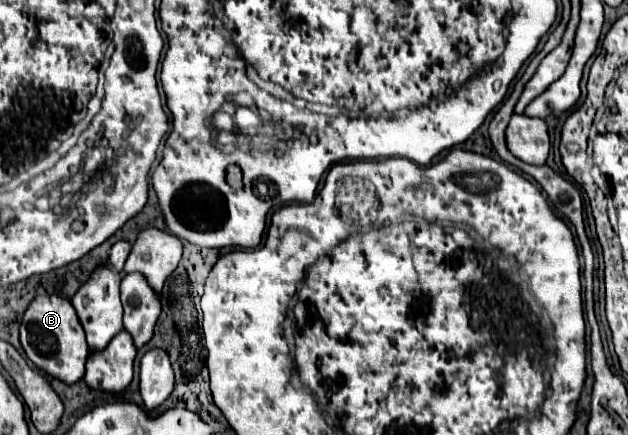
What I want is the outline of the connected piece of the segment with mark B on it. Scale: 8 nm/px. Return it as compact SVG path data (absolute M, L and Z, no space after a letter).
M39 296L27 308L21 320L21 346L27 358L45 374L61 380L63 384L75 384L85 374L87 342L81 322L69 300L59 296Z

